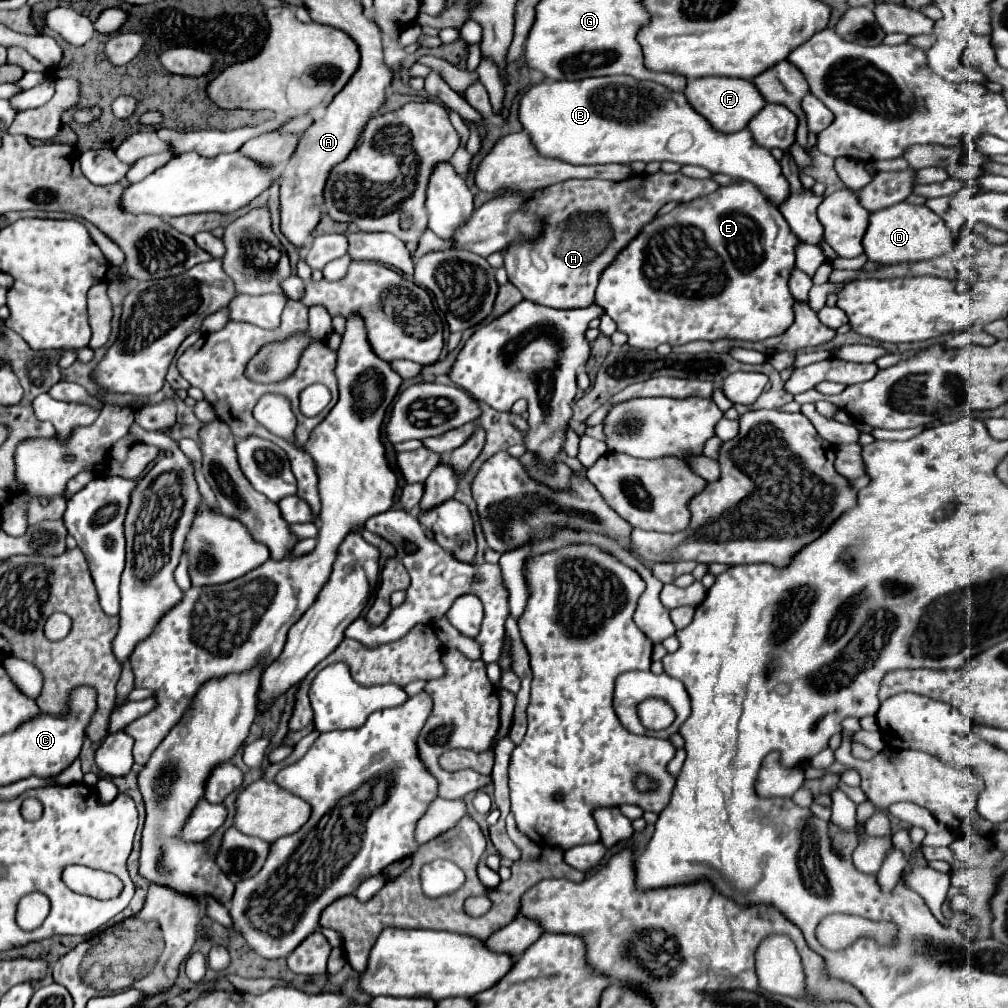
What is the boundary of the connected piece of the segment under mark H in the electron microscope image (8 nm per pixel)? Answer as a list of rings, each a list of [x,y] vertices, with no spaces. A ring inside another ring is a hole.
[[[656,172],[652,176],[634,174],[624,182],[564,180],[560,184],[548,186],[544,188],[544,196],[540,196],[540,212],[544,212],[544,218],[548,220],[548,232],[544,232],[544,240],[540,240],[540,244],[520,244],[520,248],[508,248],[508,252],[504,252],[504,268],[508,272],[508,280],[522,292],[524,300],[530,300],[534,304],[562,310],[586,308],[594,302],[594,290],[598,286],[602,270],[606,270],[618,256],[618,252],[628,246],[632,238],[636,238],[642,226],[654,220],[656,212],[666,202],[690,202],[694,198],[712,194],[716,188],[720,188],[720,184],[714,180],[692,180],[684,178],[680,172]],[[572,212],[604,212],[604,224],[552,224],[552,220],[568,220]]]

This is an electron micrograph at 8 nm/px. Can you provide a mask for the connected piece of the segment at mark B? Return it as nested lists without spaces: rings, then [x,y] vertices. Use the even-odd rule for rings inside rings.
[[[604,76],[604,78],[584,78],[584,80],[576,80],[576,82],[568,82],[568,80],[560,80],[560,82],[542,82],[542,84],[538,84],[538,86],[532,86],[526,94],[524,94],[524,98],[522,98],[522,102],[520,102],[520,122],[522,122],[522,126],[524,126],[524,130],[528,130],[528,134],[532,136],[532,142],[536,144],[536,148],[538,148],[538,152],[542,154],[542,156],[560,156],[560,160],[568,160],[570,164],[612,164],[612,162],[618,162],[618,164],[632,164],[632,162],[664,162],[664,160],[670,160],[670,162],[676,162],[676,164],[696,164],[696,166],[704,166],[704,168],[708,168],[712,174],[728,174],[728,176],[732,176],[732,178],[738,178],[738,180],[748,180],[748,182],[752,182],[754,186],[758,186],[774,204],[780,204],[782,200],[786,200],[786,196],[790,194],[790,184],[788,184],[788,180],[782,176],[782,170],[780,170],[780,164],[774,160],[774,156],[772,156],[772,152],[768,150],[768,148],[762,148],[762,146],[758,146],[756,142],[754,142],[754,138],[752,138],[752,134],[750,134],[750,130],[748,128],[744,128],[744,130],[740,130],[740,132],[732,132],[732,134],[724,134],[724,132],[718,132],[718,130],[714,130],[712,128],[712,124],[704,118],[704,116],[700,116],[690,104],[688,104],[688,100],[686,100],[686,96],[682,94],[682,92],[674,92],[674,90],[670,90],[670,88],[666,88],[666,86],[662,86],[662,84],[656,84],[656,82],[650,82],[650,80],[636,80],[636,78],[632,78],[632,76]],[[688,132],[688,136],[682,136],[682,152],[676,152],[674,148],[672,148],[672,138],[674,136],[678,136],[678,134],[686,134]]]

